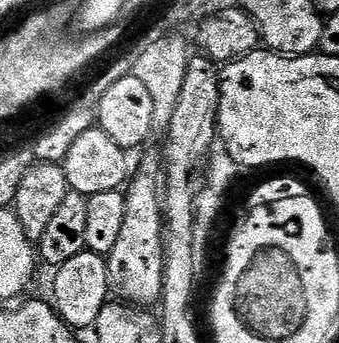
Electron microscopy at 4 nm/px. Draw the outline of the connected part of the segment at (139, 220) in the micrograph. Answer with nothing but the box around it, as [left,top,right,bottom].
[107,157,165,307]

